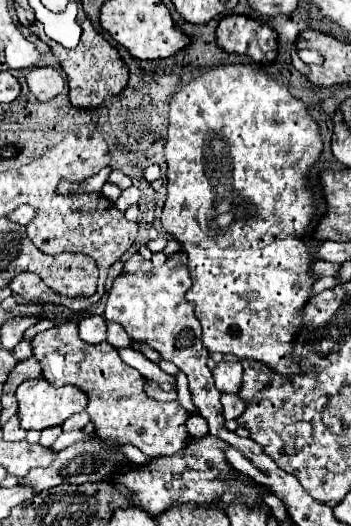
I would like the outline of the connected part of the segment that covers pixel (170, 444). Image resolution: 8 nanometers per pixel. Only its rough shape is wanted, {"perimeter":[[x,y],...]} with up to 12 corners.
{"perimeter":[[75,322],[31,338],[41,376],[87,394],[101,438],[175,454],[189,412],[157,402]]}

